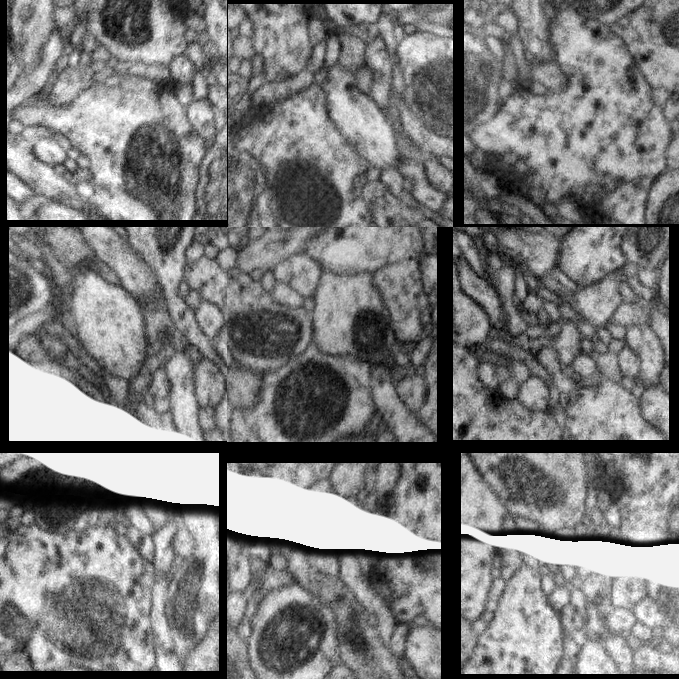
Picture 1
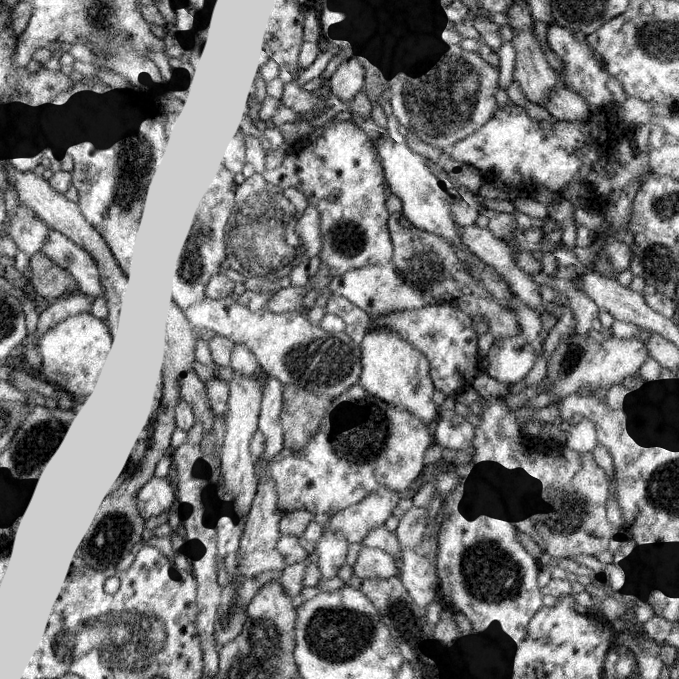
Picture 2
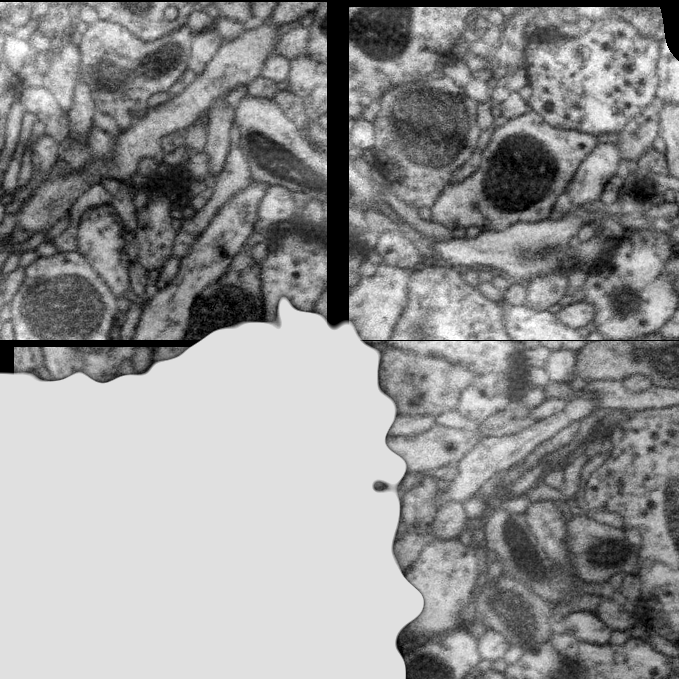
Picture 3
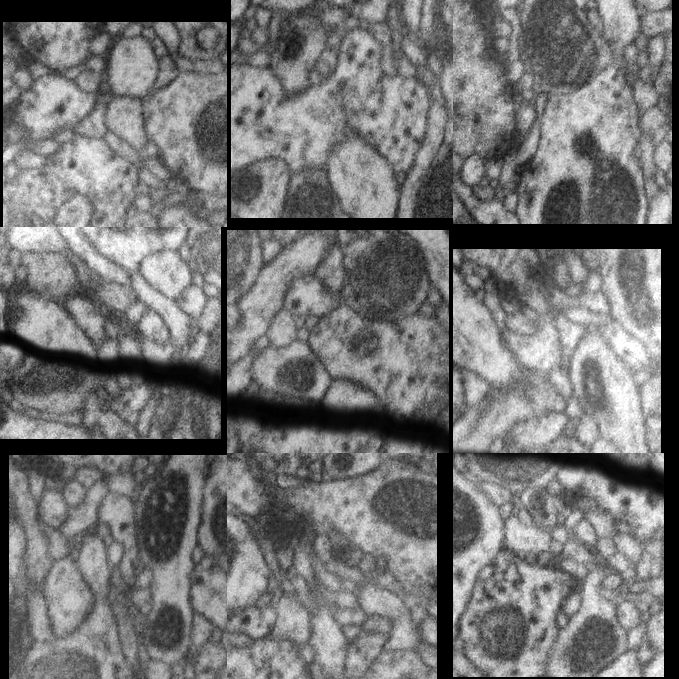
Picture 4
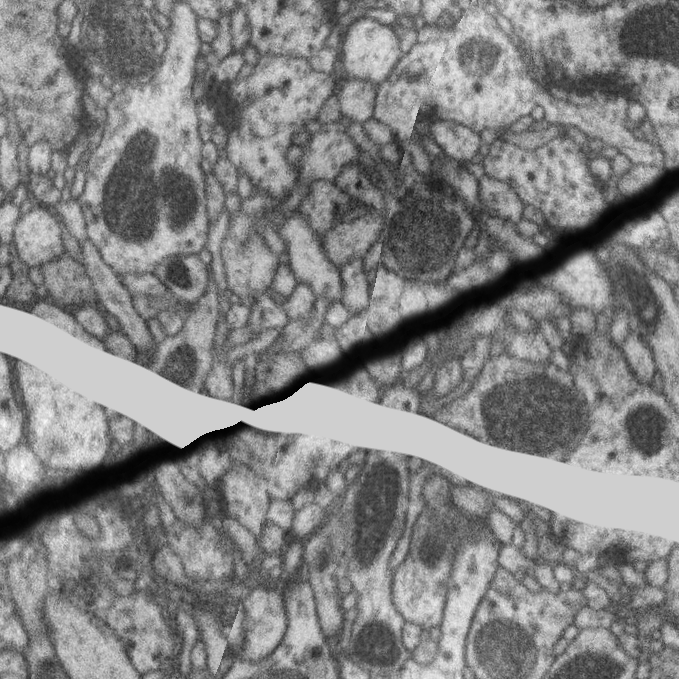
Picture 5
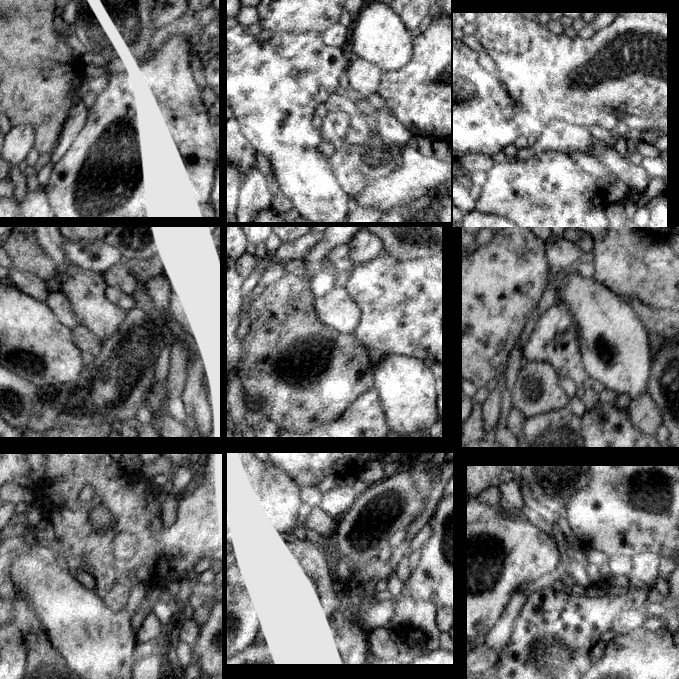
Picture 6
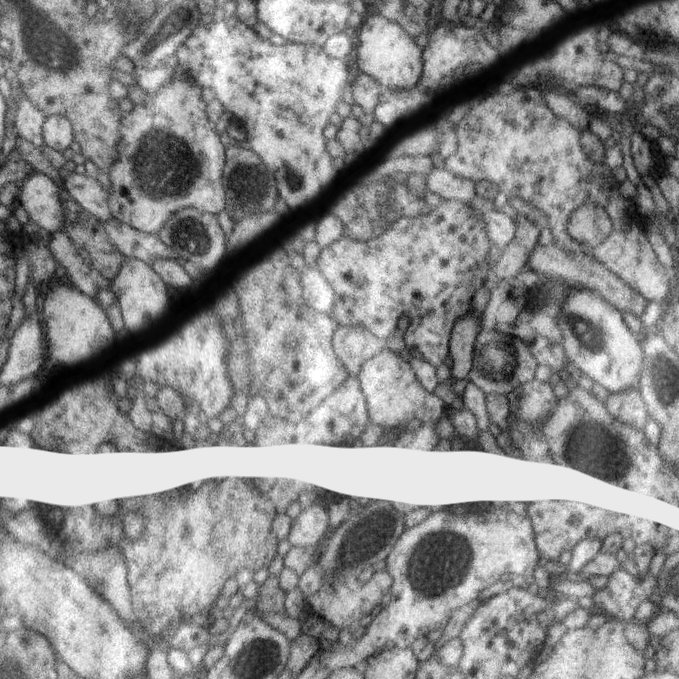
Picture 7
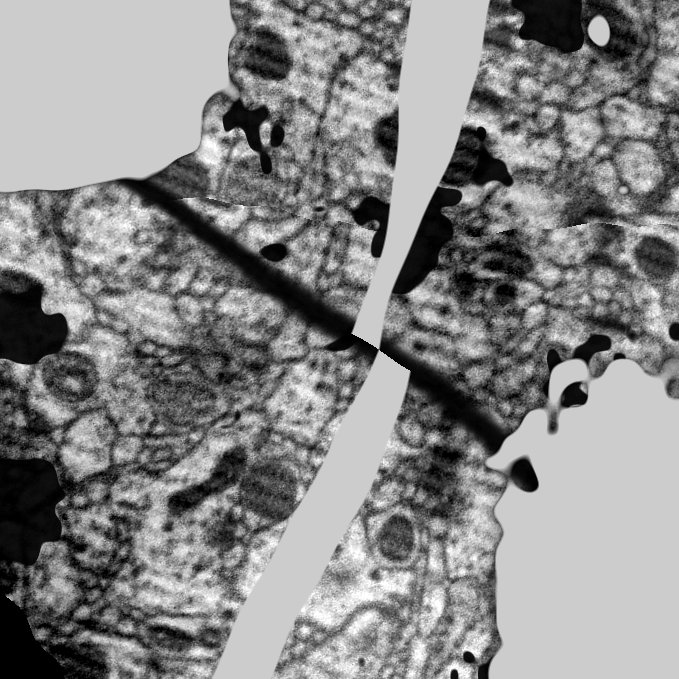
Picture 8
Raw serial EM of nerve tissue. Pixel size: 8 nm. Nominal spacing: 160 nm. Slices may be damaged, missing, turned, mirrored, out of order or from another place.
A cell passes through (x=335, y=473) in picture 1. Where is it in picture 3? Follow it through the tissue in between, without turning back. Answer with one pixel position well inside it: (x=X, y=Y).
(x=526, y=326)

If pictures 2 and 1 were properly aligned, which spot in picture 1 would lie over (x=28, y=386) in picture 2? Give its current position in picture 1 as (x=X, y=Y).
(x=58, y=361)

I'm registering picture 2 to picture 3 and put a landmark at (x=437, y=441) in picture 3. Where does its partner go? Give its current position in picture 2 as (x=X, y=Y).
(x=251, y=415)

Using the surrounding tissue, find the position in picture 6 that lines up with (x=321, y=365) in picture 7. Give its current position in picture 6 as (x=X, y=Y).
(x=341, y=378)

